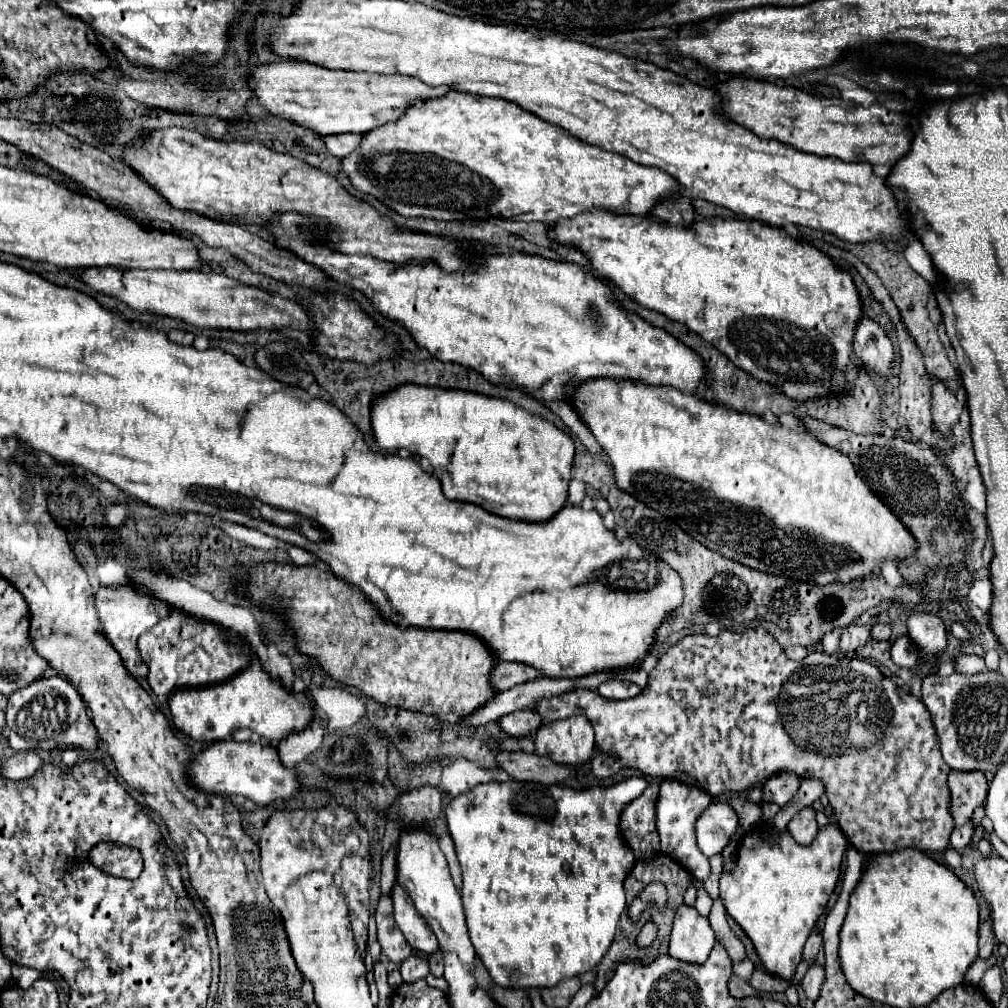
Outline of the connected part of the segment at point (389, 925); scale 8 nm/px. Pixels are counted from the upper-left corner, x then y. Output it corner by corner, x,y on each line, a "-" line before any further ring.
381,895
377,911
375,911
375,921
377,921
377,941
383,949
383,953
393,961
393,963
401,963
405,961
413,949
407,943
407,939
403,937
401,929
395,925
393,919
393,903
389,895

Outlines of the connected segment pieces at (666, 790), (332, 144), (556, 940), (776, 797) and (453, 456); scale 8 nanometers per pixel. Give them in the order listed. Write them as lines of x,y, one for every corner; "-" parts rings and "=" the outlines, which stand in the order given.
663,779
659,783
659,797
657,797
657,831
661,837
661,851
679,861
699,881
705,881
711,869
709,869
709,859
703,857
703,853
697,849
693,827
697,818
712,802
712,797
708,794
701,789
693,789
691,785
683,785
681,781
=
355,133
325,137
327,151
337,157
347,157
347,153
353,153
355,149
359,149
359,141
363,141
363,135
355,135
=
631,777
625,779
623,783
617,783
613,787
593,787
585,791
575,791
567,785
543,785
543,783
531,783
531,781
511,781
511,783
501,783
501,781
491,781
477,785
469,789
467,793
461,793
451,799
451,803
445,809
447,817
447,829
453,837
457,859
463,871
463,887
461,887
461,897
463,897
463,907
467,915
467,927
469,927
469,937
475,947
477,957
493,977
497,985
503,987
555,987
559,981
583,975
599,965
603,955
609,951
619,917
625,909
625,891
623,891
623,881
629,875
629,871
635,865
635,853
633,849
625,843
623,831
621,831
621,813
623,809
637,799
649,783
643,777
=
781,773
767,779
767,783
763,785
763,803
777,803
779,807
783,807
795,795
799,783
801,779
793,773
=
403,383
371,401
371,429
381,451
393,453
407,449
413,457
429,459
447,499
475,503
489,513
523,521
547,521
567,499
575,451
573,439
551,421
531,415
507,399
461,389

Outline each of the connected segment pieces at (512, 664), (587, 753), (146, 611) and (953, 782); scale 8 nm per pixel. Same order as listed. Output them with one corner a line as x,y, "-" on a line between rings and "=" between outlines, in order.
501,661
495,667
491,683
497,691
505,691
515,685
521,685
523,681
533,681
535,677
541,677
535,667
529,667
529,665
517,663
517,661
=
583,715
551,721
539,727
535,749
539,755
549,755
555,763
577,767
591,759
595,749
595,731
=
121,583
121,585
109,585
103,591
95,593
95,609
99,613
99,621
103,625
105,637
113,645
113,649
121,655
127,671
133,677
147,677
147,665
143,663
139,649
137,649
137,637
151,629
155,623
159,623
163,617
169,617
171,613
181,613
171,603
149,595
137,587
137,583
=
949,773
949,789
951,789
951,817
955,827
965,825
975,807
985,803
987,797
987,779
983,773

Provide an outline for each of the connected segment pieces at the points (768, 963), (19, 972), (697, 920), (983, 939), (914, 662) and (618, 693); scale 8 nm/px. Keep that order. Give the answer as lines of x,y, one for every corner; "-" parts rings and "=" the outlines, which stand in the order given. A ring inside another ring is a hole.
831,823
821,827
815,841
807,847
797,845
787,831
769,841
763,841
757,831
749,831
743,837
735,869
719,879
721,899
729,917
741,925
771,975
793,977
795,967
801,963
803,945
837,885
847,847
847,837
=
13,965
13,979
23,989
29,989
39,977
41,977
41,973
37,969
29,969
29,967
23,967
23,965
=
681,905
673,921
669,957
693,965
703,965
713,945
715,945
715,935
713,929
709,927
707,917
701,917
695,907
=
987,919
985,925
979,927
979,959
989,959
993,945
995,945
995,937
991,929
991,921
=
907,635
895,639
895,643
893,643
893,647
891,647
891,659
893,659
895,665
907,667
907,669
913,669
913,667
919,665
917,647
909,641
=
611,679
611,681
605,681
603,685
599,685
597,693
607,697
607,699
631,699
639,693
641,689
635,685
635,683
629,683
629,681
617,681
617,679

